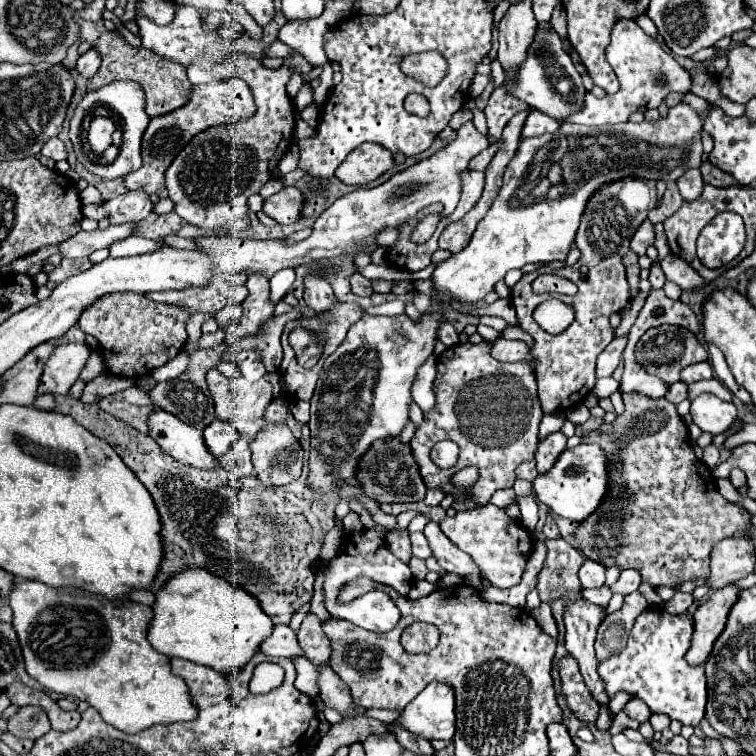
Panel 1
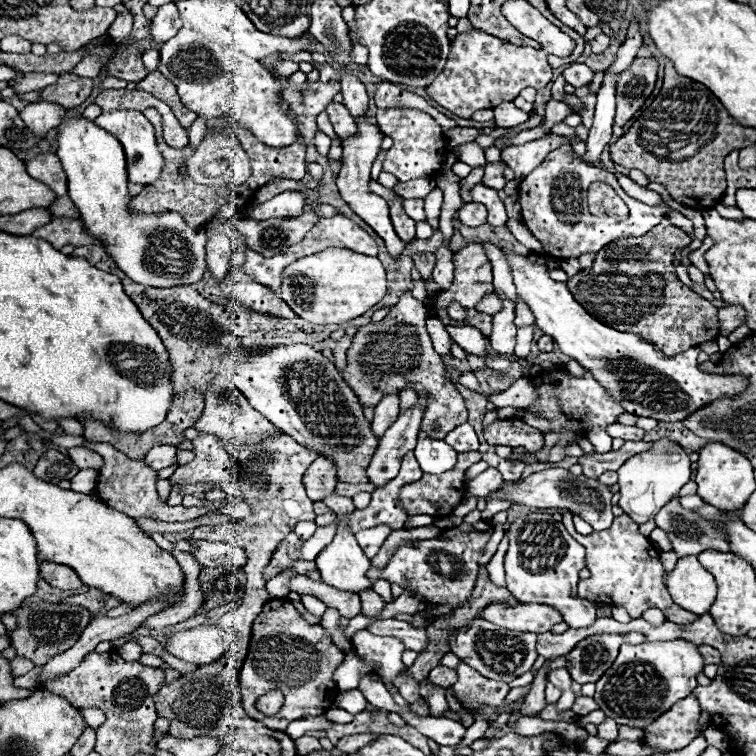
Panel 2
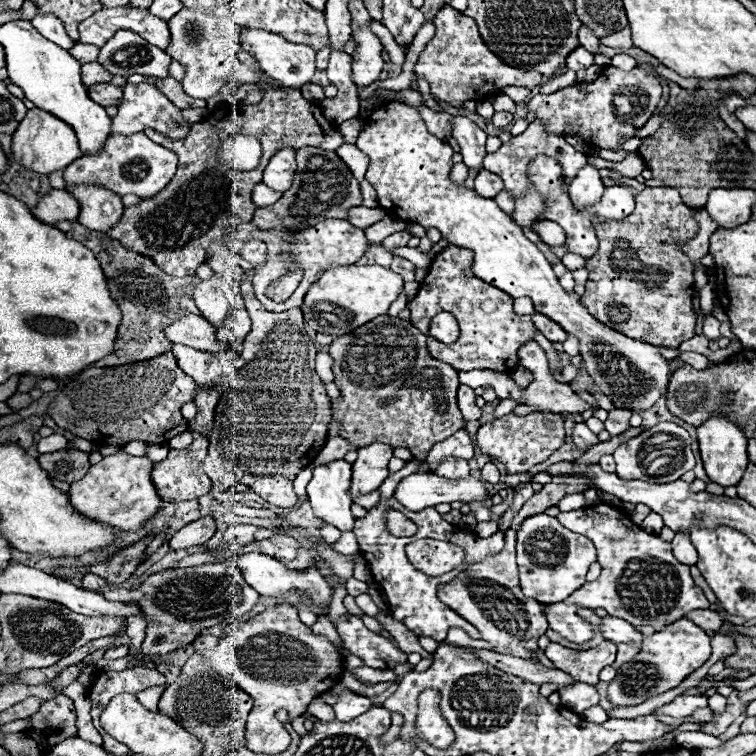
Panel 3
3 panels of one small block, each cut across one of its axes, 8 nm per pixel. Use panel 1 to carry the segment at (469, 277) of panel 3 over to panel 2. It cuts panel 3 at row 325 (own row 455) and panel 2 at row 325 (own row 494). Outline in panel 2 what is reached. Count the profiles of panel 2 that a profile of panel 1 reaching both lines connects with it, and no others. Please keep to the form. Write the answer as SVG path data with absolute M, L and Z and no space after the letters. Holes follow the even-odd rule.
M480 242L468 244L462 252L454 254L452 260L454 260L454 266L456 266L456 270L454 270L454 282L452 282L450 290L440 292L438 298L434 300L434 314L436 314L436 318L442 320L446 326L462 326L462 324L468 324L468 326L478 328L484 336L488 336L490 330L492 330L492 316L480 314L480 312L475 310L476 304L478 304L486 294L494 292L494 286L492 286L492 266L490 266L490 260L488 260L488 256L486 256L486 252L484 252L484 246L482 246ZM450 302L458 302L458 304L462 304L462 308L466 308L467 315L465 321L458 322L456 320L450 320L450 316L448 316L448 312L446 312L448 306L450 306Z

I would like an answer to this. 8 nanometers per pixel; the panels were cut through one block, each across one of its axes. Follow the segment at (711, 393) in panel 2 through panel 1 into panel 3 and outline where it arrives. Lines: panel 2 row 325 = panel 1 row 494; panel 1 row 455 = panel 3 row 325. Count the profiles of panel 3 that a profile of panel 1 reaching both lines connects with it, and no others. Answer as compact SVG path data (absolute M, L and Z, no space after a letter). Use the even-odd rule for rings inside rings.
M386 102L378 110L374 110L368 118L366 128L360 132L356 146L370 158L368 170L366 170L366 180L374 186L378 192L380 206L386 208L388 214L392 214L398 220L404 222L416 222L420 226L428 228L438 228L442 232L442 238L446 238L454 246L468 248L474 254L472 260L472 272L476 278L500 288L502 292L510 294L512 298L518 296L530 296L534 300L536 312L542 312L550 316L554 322L558 322L568 334L574 334L580 338L580 356L586 362L586 368L590 376L594 378L594 384L610 396L610 400L616 404L616 408L650 408L656 404L660 396L666 394L668 388L668 360L658 354L658 350L652 344L632 340L612 328L606 328L602 322L598 322L586 308L580 304L580 296L568 294L560 284L558 278L552 270L552 264L546 260L546 256L536 248L534 242L530 242L524 232L520 230L518 224L492 200L492 198L482 198L474 190L466 188L464 184L454 184L450 180L450 170L452 170L452 154L454 150L440 138L432 136L426 130L426 124L422 116L418 114L416 108L402 104L402 102Z

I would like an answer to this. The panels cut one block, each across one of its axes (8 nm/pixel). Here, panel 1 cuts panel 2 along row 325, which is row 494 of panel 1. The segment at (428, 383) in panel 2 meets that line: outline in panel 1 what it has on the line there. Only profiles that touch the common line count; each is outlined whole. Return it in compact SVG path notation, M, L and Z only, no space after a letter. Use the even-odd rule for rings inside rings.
M390 438L390 440L378 440L360 460L360 466L358 466L358 476L356 476L360 482L362 482L362 488L364 492L374 498L378 504L384 504L384 502L420 502L424 500L426 496L426 486L418 474L418 466L414 462L414 456L412 456L412 450L410 446L402 444L398 438ZM380 476L386 476L388 478L388 486L380 484L378 478Z

